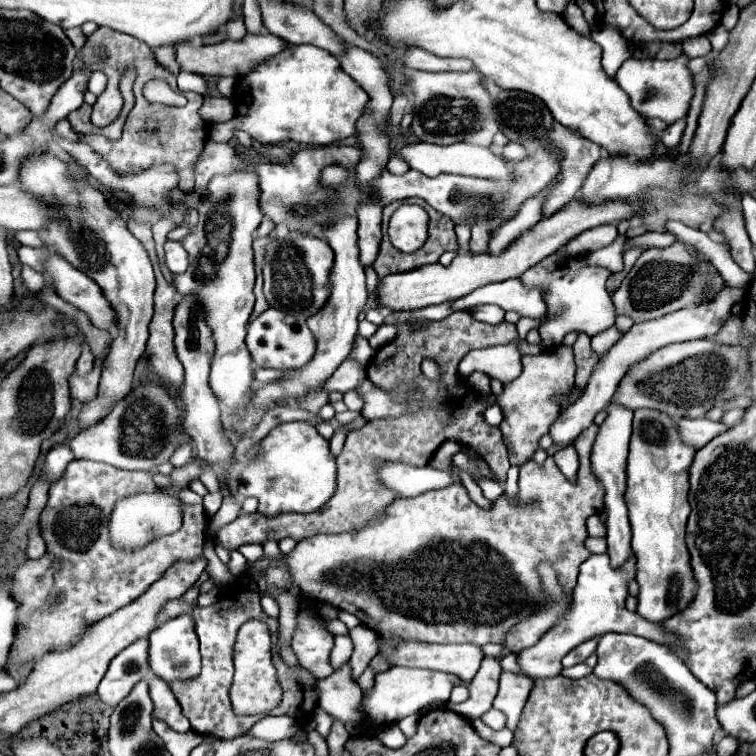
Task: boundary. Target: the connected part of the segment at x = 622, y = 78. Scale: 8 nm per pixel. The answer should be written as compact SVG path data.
M687 56L675 60L657 60L657 58L629 58L615 74L617 84L629 94L631 106L643 116L661 118L667 124L683 118L689 110L689 102L693 98L693 74L687 70Z

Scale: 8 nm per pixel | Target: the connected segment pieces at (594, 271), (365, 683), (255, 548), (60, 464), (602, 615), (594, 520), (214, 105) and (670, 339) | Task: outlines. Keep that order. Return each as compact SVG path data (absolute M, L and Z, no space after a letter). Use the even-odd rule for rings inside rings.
M561 252L541 260L521 276L527 286L545 288L547 308L551 314L557 312L539 328L541 342L545 348L561 346L563 336L569 332L587 332L589 336L595 336L615 324L615 309L605 288L609 276L611 272L607 268L591 266L587 260L567 260ZM555 266L563 266L563 270L555 270Z
M368 666L363 674L358 678L357 683L363 691L363 694L366 695L367 691L369 691L374 685L374 678L376 673L373 669Z
M245 544L239 548L239 552L251 562L251 560L261 560L261 556L265 556L263 546L261 544Z
M57 444L57 446L53 446L53 448L49 450L49 454L47 454L47 458L45 458L45 472L47 472L49 484L57 482L57 480L63 476L65 468L67 468L67 464L69 464L71 460L73 460L73 452L71 452L71 448L65 446L65 444Z
M599 554L599 556L589 556L581 564L581 572L577 578L577 586L573 588L573 604L569 614L553 626L535 646L519 652L519 668L525 676L529 678L549 678L557 676L561 672L561 658L571 652L575 646L589 638L599 638L607 632L629 632L637 634L649 640L655 640L659 644L681 644L681 638L673 632L669 632L663 624L649 624L641 620L635 612L629 612L625 608L625 598L627 598L627 582L635 578L635 564L627 564L621 570L611 570L609 566L609 556Z
M593 514L593 516L587 518L587 532L589 532L589 536L605 536L603 522L599 520L597 514Z
M205 98L203 108L201 108L201 116L209 122L227 122L235 116L235 104L231 98Z
M723 288L711 302L705 302L705 304L699 304L699 306L691 306L691 308L683 308L683 310L677 310L677 312L673 312L669 316L661 316L657 320L633 324L633 328L629 332L625 332L613 344L613 348L597 362L597 366L595 366L595 370L591 374L591 380L587 382L583 394L573 404L569 404L565 410L561 410L559 418L555 420L555 424L549 430L549 434L553 438L553 444L555 446L569 446L569 444L573 444L579 438L579 434L585 428L589 428L589 424L593 424L593 418L597 416L597 412L607 408L607 404L611 402L611 396L615 394L615 390L617 390L621 378L627 374L627 370L633 364L637 364L643 358L647 358L651 352L663 348L667 344L715 336L719 332L723 320L731 314L731 306L741 300L741 296L733 298L733 294L735 294L733 288Z

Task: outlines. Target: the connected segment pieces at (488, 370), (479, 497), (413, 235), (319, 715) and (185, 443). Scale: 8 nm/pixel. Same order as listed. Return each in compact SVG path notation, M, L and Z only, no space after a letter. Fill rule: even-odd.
M514 341L507 345L498 345L472 350L461 360L459 372L469 376L473 370L481 370L487 376L499 378L503 384L515 380L522 372L522 354Z
M451 463L451 465L452 470L455 471L455 474L460 476L462 484L464 484L465 488L467 489L470 498L482 508L485 509L491 508L492 502L483 496L482 490L478 486L478 484L466 472L459 469L453 463Z
M403 204L395 210L389 222L391 244L401 252L415 252L427 240L429 216L421 206Z
M316 707L314 710L314 720L317 724L316 730L321 732L323 736L327 736L330 732L331 722L333 722L333 716L329 716L325 710L320 707Z
M181 438L181 444L179 444L177 452L173 452L173 456L169 458L169 462L179 468L179 466L185 466L185 464L191 460L191 456L193 456L193 446L191 446L191 442L189 442L187 438Z

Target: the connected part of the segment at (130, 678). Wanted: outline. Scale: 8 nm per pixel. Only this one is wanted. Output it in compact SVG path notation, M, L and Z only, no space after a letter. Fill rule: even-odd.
M137 640L113 658L113 664L109 666L107 674L103 676L97 688L97 696L103 704L115 708L137 682L147 678L147 674L149 674L149 642Z

